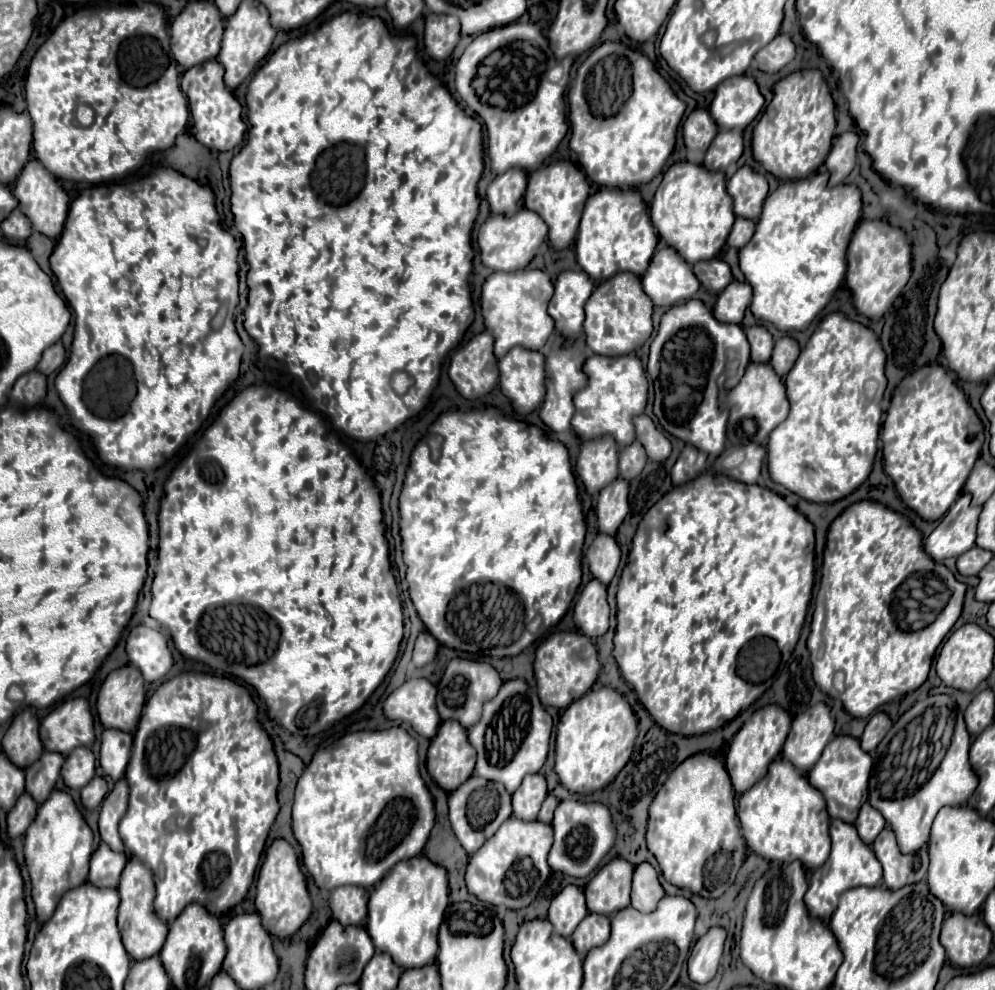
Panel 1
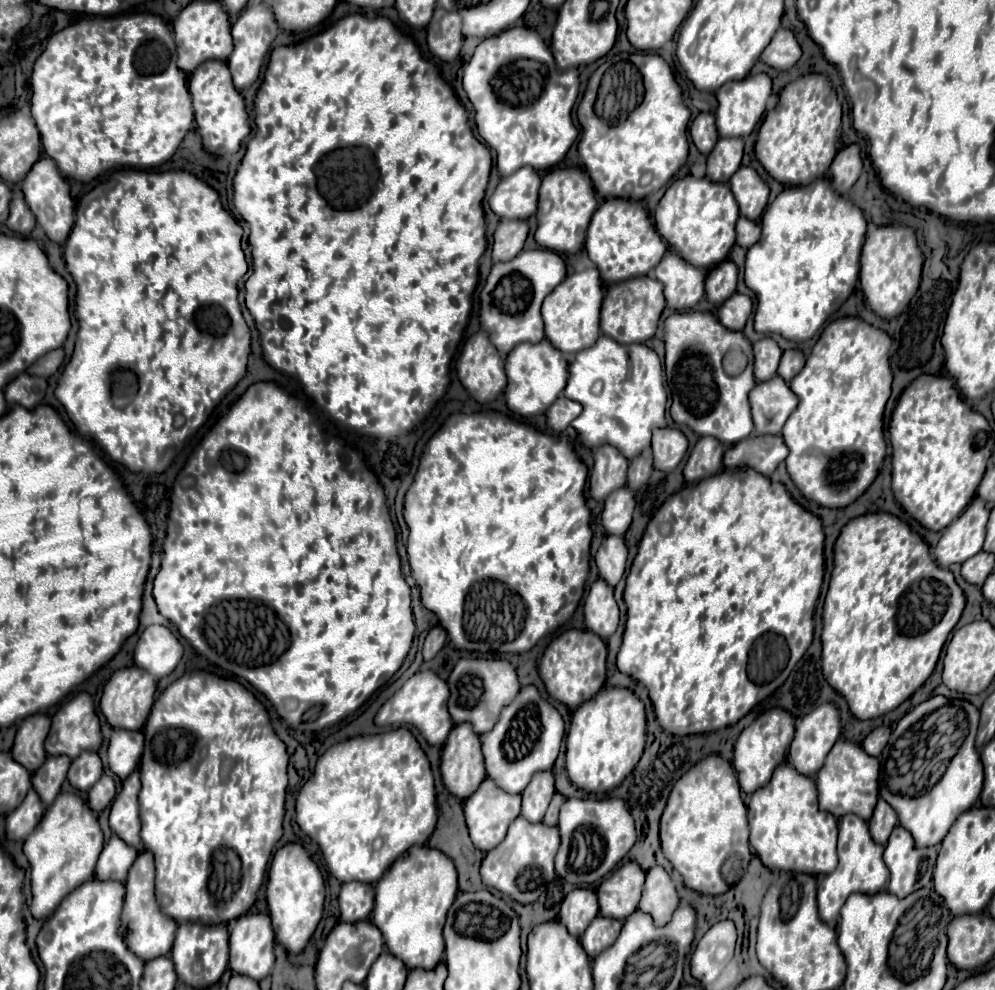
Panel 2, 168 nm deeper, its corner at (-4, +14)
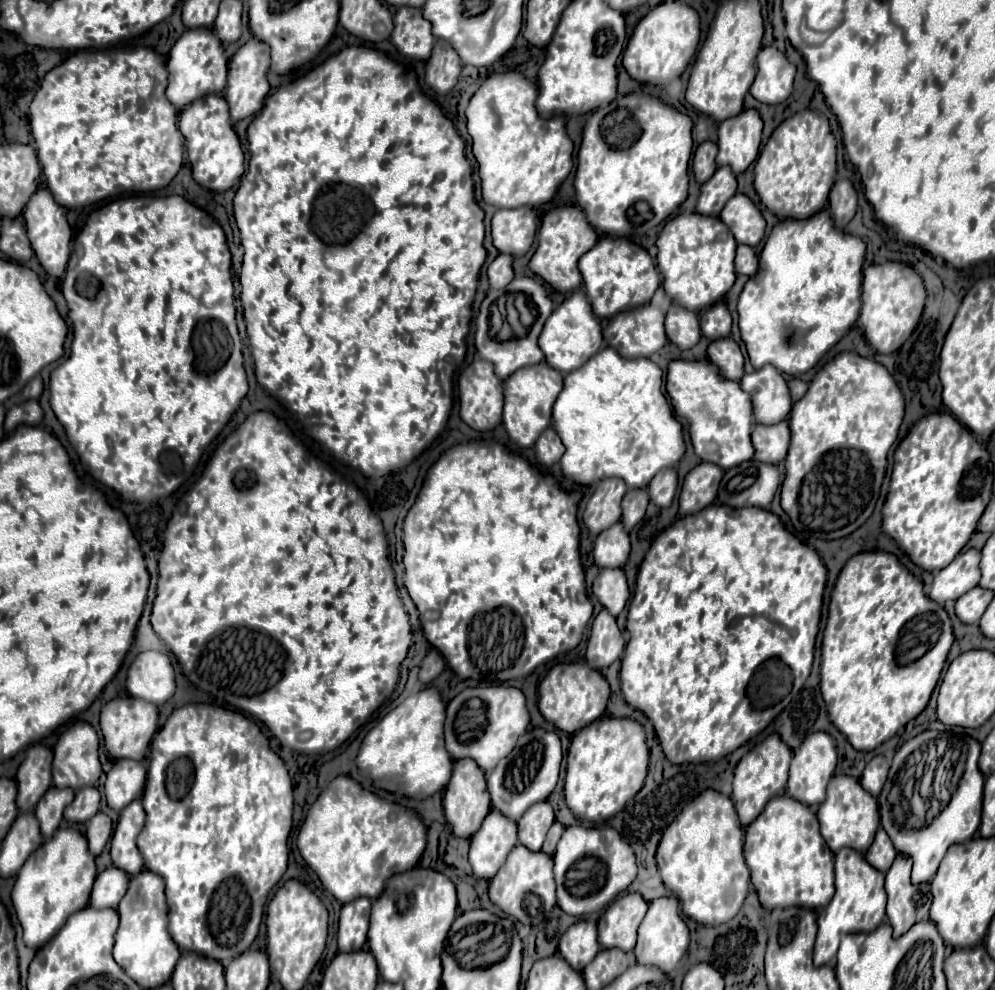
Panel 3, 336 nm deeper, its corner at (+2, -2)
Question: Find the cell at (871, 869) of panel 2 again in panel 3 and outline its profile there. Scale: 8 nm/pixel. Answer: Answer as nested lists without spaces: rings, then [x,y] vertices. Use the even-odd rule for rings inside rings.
[[[842,848],[836,852],[836,892],[832,900],[820,910],[818,916],[818,934],[814,944],[814,964],[828,964],[836,952],[840,938],[850,932],[870,932],[886,918],[886,892],[884,892],[884,874],[870,866],[862,852],[854,848]]]

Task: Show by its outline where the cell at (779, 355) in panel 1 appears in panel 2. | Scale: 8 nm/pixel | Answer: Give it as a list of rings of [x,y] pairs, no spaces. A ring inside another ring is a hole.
[[[788,350],[782,354],[782,360],[780,360],[780,368],[778,368],[778,374],[790,382],[802,368],[804,368],[804,354],[800,350]]]

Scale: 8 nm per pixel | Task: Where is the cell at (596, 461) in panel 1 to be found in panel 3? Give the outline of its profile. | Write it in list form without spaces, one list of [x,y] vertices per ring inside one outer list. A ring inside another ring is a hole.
[[[606,478],[596,484],[596,490],[588,500],[588,506],[582,516],[590,534],[598,536],[602,528],[610,528],[614,520],[622,518],[620,502],[624,492],[626,492],[626,484],[622,484],[622,480],[618,478]]]

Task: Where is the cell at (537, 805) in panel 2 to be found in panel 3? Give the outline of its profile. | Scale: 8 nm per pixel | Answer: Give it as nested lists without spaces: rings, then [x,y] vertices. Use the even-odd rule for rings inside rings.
[[[538,802],[518,820],[518,842],[530,850],[540,850],[548,828],[554,822],[554,812],[548,802]]]

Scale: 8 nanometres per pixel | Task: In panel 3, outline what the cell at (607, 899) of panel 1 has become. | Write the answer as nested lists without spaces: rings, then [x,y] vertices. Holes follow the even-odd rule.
[[[624,892],[616,896],[598,918],[598,942],[602,948],[632,950],[636,944],[636,930],[646,914],[648,902],[638,892]]]

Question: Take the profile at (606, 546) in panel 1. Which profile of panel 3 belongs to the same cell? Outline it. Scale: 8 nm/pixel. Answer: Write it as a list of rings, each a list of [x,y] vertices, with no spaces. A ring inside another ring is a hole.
[[[602,568],[594,578],[592,592],[612,616],[618,616],[630,596],[622,568]]]

